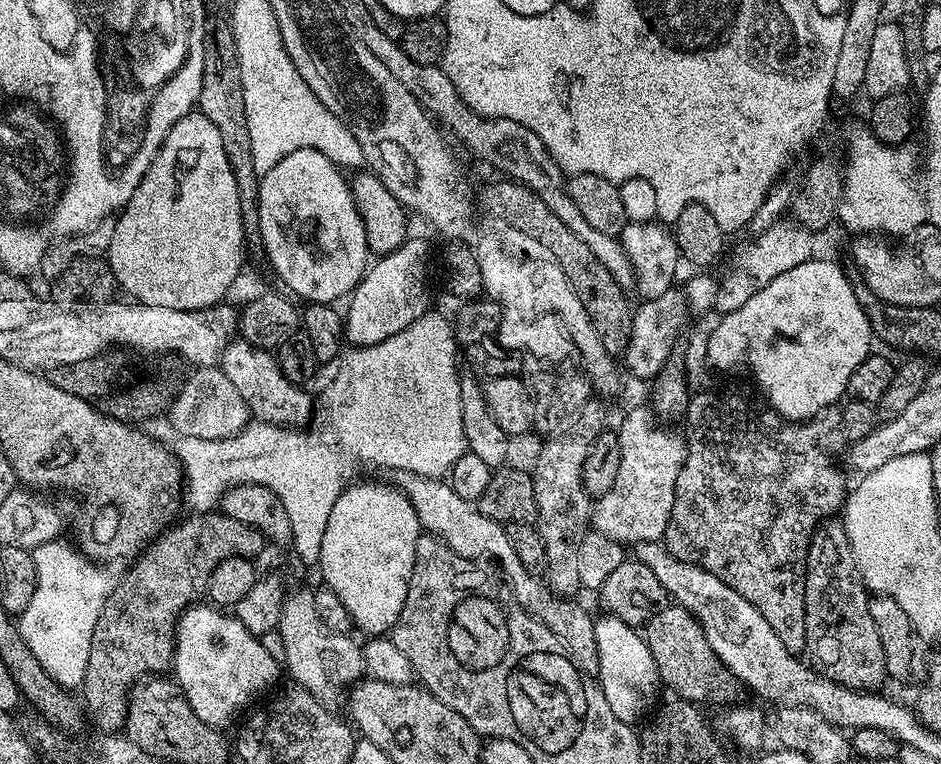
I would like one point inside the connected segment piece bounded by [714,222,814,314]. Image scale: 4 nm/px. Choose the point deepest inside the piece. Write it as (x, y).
(782, 246)

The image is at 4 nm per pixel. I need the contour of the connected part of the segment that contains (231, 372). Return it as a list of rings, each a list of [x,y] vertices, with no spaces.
[[[243,338],[233,339],[220,355],[218,367],[226,374],[226,378],[230,378],[230,382],[234,382],[249,413],[261,424],[300,426],[312,412],[311,394],[306,389],[299,388],[300,384],[283,372],[279,359],[267,348],[254,346]]]

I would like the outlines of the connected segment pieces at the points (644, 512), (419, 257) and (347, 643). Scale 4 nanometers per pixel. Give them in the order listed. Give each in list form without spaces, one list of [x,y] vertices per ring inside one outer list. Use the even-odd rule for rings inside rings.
[[[651,407],[632,408],[624,416],[620,424],[618,439],[620,442],[620,462],[618,474],[614,478],[614,486],[606,494],[602,494],[595,501],[592,509],[591,527],[609,536],[625,546],[635,546],[642,542],[663,541],[664,531],[670,522],[672,503],[676,497],[676,483],[678,474],[684,466],[684,460],[688,457],[688,446],[685,437],[671,432],[668,428],[659,428],[658,417]]]
[[[409,238],[390,254],[379,257],[364,273],[351,293],[348,316],[344,320],[349,345],[377,344],[402,330],[429,311],[428,304],[428,244]]]
[[[311,591],[296,592],[285,595],[284,605],[282,606],[282,614],[280,615],[280,623],[278,631],[282,638],[282,646],[284,647],[283,667],[293,676],[295,683],[301,688],[305,688],[313,698],[323,704],[329,710],[336,710],[341,707],[342,701],[345,699],[346,693],[357,682],[365,679],[366,665],[364,663],[364,654],[361,645],[355,644],[353,638],[347,632],[336,632],[330,626],[326,626],[326,622],[322,622],[322,618],[318,614],[318,606],[316,605],[316,597]]]

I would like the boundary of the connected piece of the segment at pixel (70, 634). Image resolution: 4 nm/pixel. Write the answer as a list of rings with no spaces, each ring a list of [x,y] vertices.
[[[57,538],[31,549],[38,582],[30,609],[36,612],[36,642],[34,651],[38,662],[56,683],[67,690],[80,690],[86,678],[86,662],[90,662],[90,638],[98,626],[98,614],[116,585],[107,567],[89,560],[79,547],[63,544]]]

